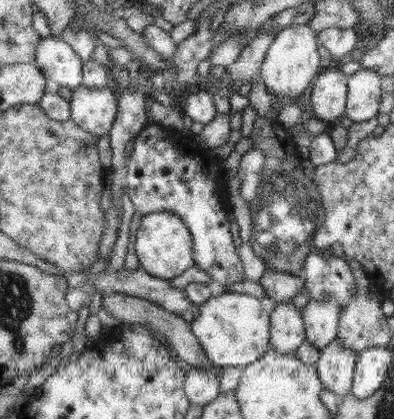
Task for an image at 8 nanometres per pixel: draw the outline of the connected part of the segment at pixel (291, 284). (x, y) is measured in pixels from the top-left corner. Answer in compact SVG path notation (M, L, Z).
M267 271L260 280L265 293L267 293L266 305L271 307L276 303L288 303L303 288L303 278L298 275L278 271Z

